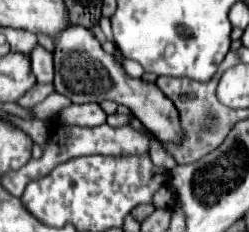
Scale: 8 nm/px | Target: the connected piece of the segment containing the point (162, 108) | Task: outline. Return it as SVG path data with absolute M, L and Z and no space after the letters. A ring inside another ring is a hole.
M69 26L55 40L55 92L67 96L71 102L103 102L113 100L117 104L129 106L129 110L141 120L141 124L165 144L181 144L183 130L179 124L179 112L173 108L171 100L155 84L145 84L143 80L129 78L119 60L105 54L99 40L87 32L87 28Z

